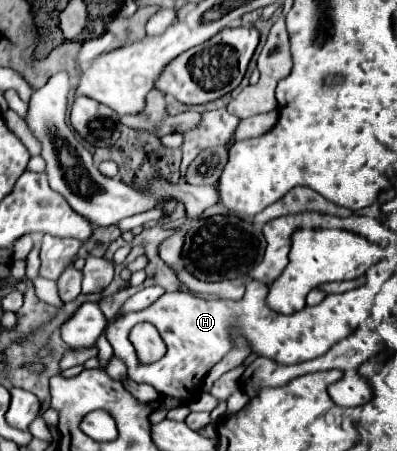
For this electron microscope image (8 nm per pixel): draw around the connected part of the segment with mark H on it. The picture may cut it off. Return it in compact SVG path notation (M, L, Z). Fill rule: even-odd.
M247 278L247 292L239 302L233 300L205 300L189 292L167 292L149 308L139 312L127 312L117 316L107 326L107 340L113 348L113 356L127 366L127 378L137 384L149 384L163 398L179 398L185 402L195 400L201 394L205 374L221 362L233 348L235 338L243 338L249 344L251 354L271 358L279 364L299 364L325 354L335 342L355 332L371 312L371 290L367 286L349 290L345 294L331 294L319 306L305 306L305 310L293 316L279 314L267 306L267 284ZM137 322L151 322L163 338L167 352L153 364L143 364L129 340L129 332Z

